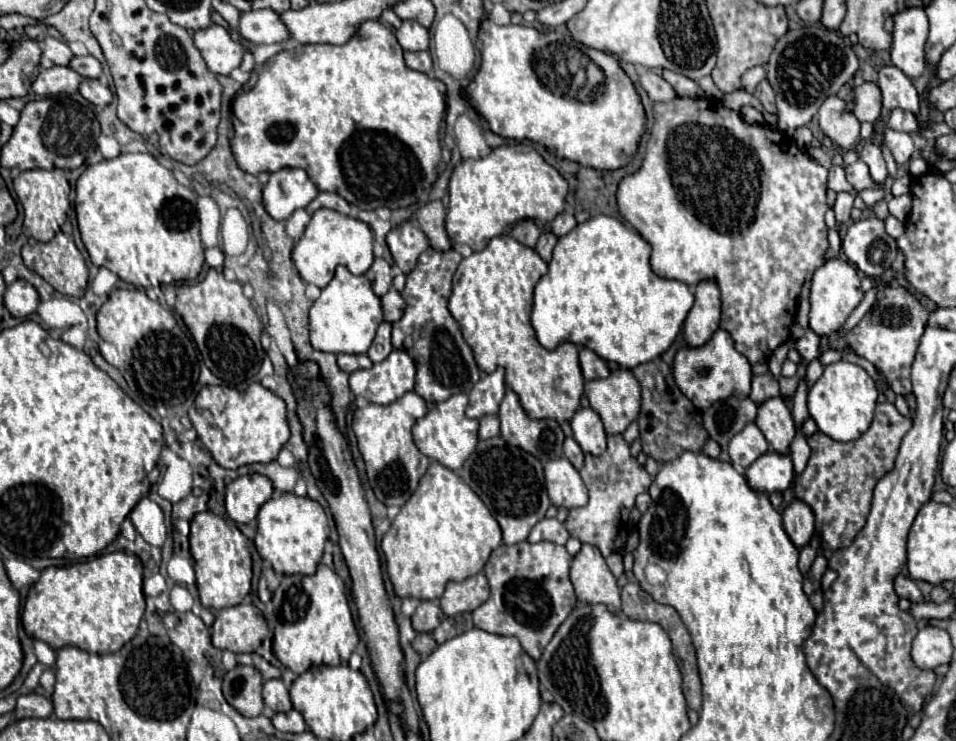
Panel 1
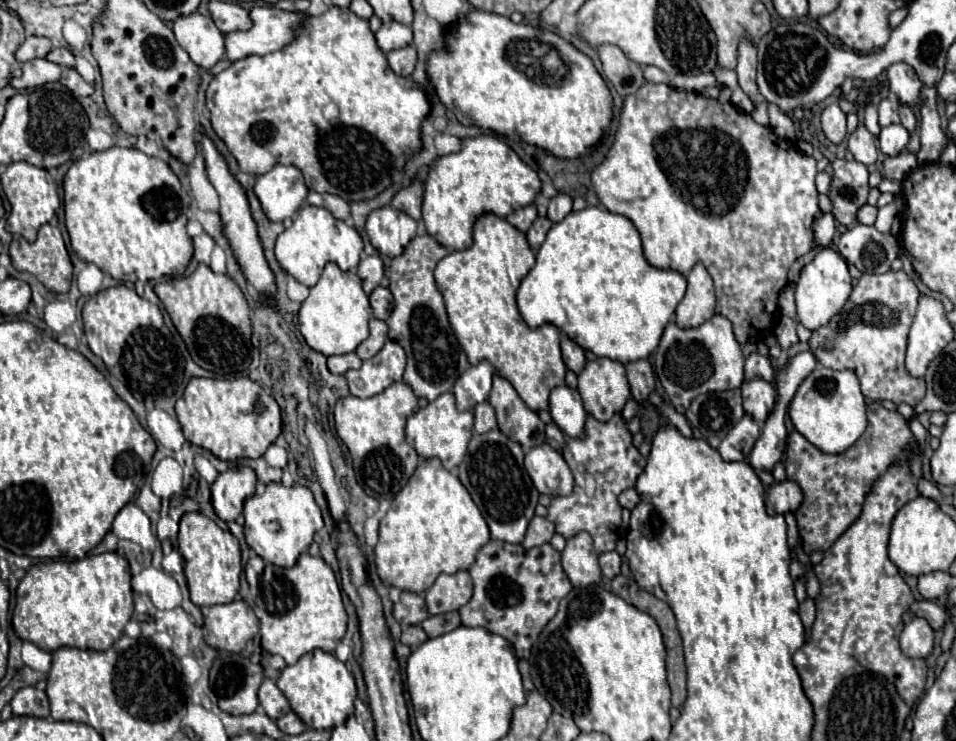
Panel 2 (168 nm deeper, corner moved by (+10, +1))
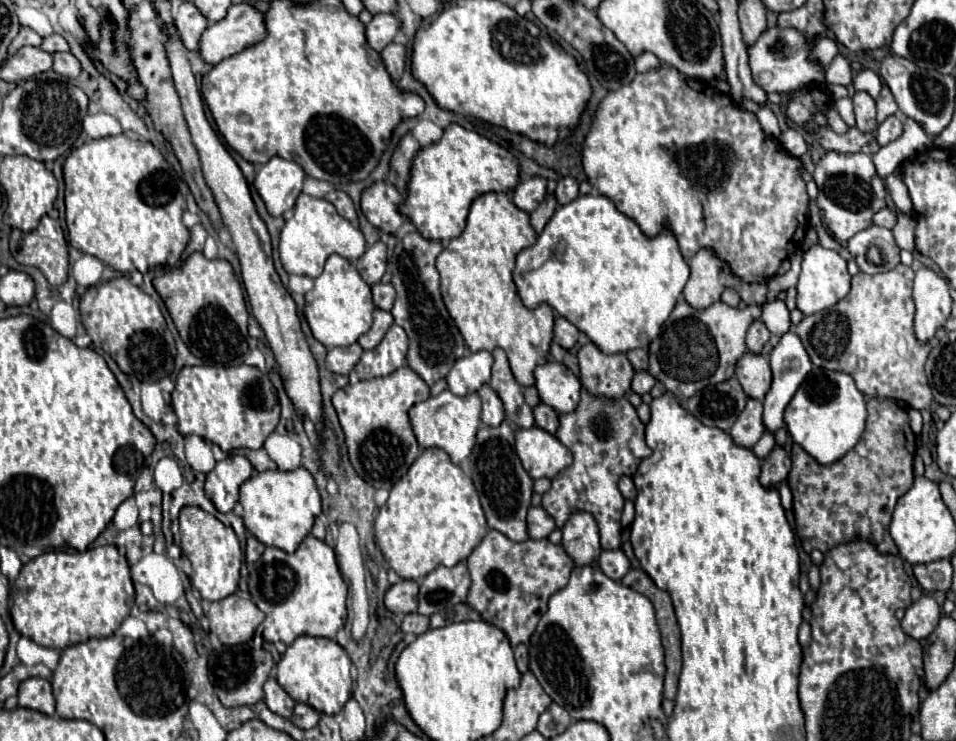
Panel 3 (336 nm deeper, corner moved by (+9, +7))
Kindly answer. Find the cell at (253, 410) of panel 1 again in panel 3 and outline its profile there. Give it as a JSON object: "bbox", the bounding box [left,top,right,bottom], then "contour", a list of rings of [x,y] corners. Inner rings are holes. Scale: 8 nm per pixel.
{"bbox":[173,366,279,452],"contour":[[[185,366],[173,390],[173,410],[179,418],[177,428],[183,436],[197,434],[217,444],[223,452],[237,448],[257,450],[279,422],[279,400],[271,380],[253,366]]]}

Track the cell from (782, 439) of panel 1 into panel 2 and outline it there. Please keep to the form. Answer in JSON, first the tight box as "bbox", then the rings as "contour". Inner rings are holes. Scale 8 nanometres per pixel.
{"bbox":[740,378,776,422],"contour":[[[752,378],[740,386],[744,398],[744,410],[752,414],[758,422],[764,422],[776,402],[776,390],[770,382],[762,378]]]}

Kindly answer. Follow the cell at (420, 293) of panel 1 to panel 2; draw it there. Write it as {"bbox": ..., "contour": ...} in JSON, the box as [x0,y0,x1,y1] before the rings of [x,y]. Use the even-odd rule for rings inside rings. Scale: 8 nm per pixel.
{"bbox":[386,234,468,400],"contour":[[[422,234],[412,238],[404,252],[396,256],[388,268],[390,292],[394,294],[394,310],[386,320],[390,328],[388,338],[396,340],[406,350],[408,364],[404,382],[412,386],[418,398],[426,400],[434,400],[440,394],[450,392],[456,378],[460,378],[460,374],[468,368],[466,354],[450,328],[444,300],[434,280],[434,268],[446,254],[448,250],[444,246],[432,242],[428,234]]]}

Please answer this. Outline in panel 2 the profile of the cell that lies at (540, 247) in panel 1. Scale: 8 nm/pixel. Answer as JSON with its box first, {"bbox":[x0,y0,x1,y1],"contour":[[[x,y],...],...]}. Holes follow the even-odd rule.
{"bbox":[526,216,552,252],"contour":[[[538,216],[538,218],[532,222],[532,226],[528,228],[526,238],[528,238],[528,244],[532,246],[534,252],[542,246],[542,242],[544,242],[544,238],[546,238],[550,226],[552,226],[552,222],[550,222],[548,218],[540,218],[540,216]]]}

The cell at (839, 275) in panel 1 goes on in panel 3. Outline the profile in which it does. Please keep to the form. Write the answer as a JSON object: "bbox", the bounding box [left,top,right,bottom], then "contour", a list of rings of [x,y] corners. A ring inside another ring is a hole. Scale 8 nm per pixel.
{"bbox":[797,244,851,316],"contour":[[[815,244],[805,252],[797,282],[797,308],[805,316],[831,308],[833,304],[837,304],[837,300],[849,294],[849,288],[851,288],[851,274],[847,272],[847,262],[839,256],[839,252],[823,248],[821,244]]]}

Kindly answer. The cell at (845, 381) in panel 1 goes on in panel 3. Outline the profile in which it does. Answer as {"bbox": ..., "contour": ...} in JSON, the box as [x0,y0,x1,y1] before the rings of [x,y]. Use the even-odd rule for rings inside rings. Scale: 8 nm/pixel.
{"bbox":[785,368,867,464],"contour":[[[813,368],[811,374],[805,378],[805,382],[799,386],[795,396],[791,398],[789,406],[785,408],[785,424],[793,440],[803,446],[819,464],[831,464],[843,458],[861,438],[867,419],[865,396],[857,390],[855,380],[845,372],[833,372],[825,368]]]}

